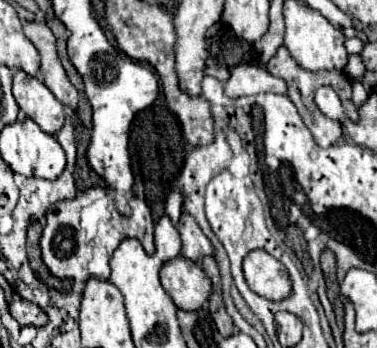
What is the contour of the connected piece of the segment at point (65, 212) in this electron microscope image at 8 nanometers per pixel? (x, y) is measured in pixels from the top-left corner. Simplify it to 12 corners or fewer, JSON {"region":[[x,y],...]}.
{"region":[[109,189],[55,203],[41,235],[51,275],[108,280],[135,237],[153,255],[153,219],[131,197],[121,217]]}

